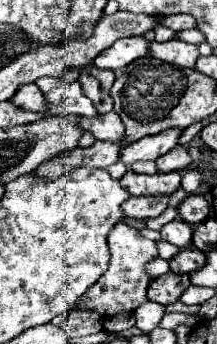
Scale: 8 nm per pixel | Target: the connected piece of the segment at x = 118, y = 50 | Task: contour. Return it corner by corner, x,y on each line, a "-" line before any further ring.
143,37
135,39
119,39
113,43
109,49
105,49
101,55
95,59
95,67
99,69
121,69
135,61
137,57
145,57
149,51
149,43

